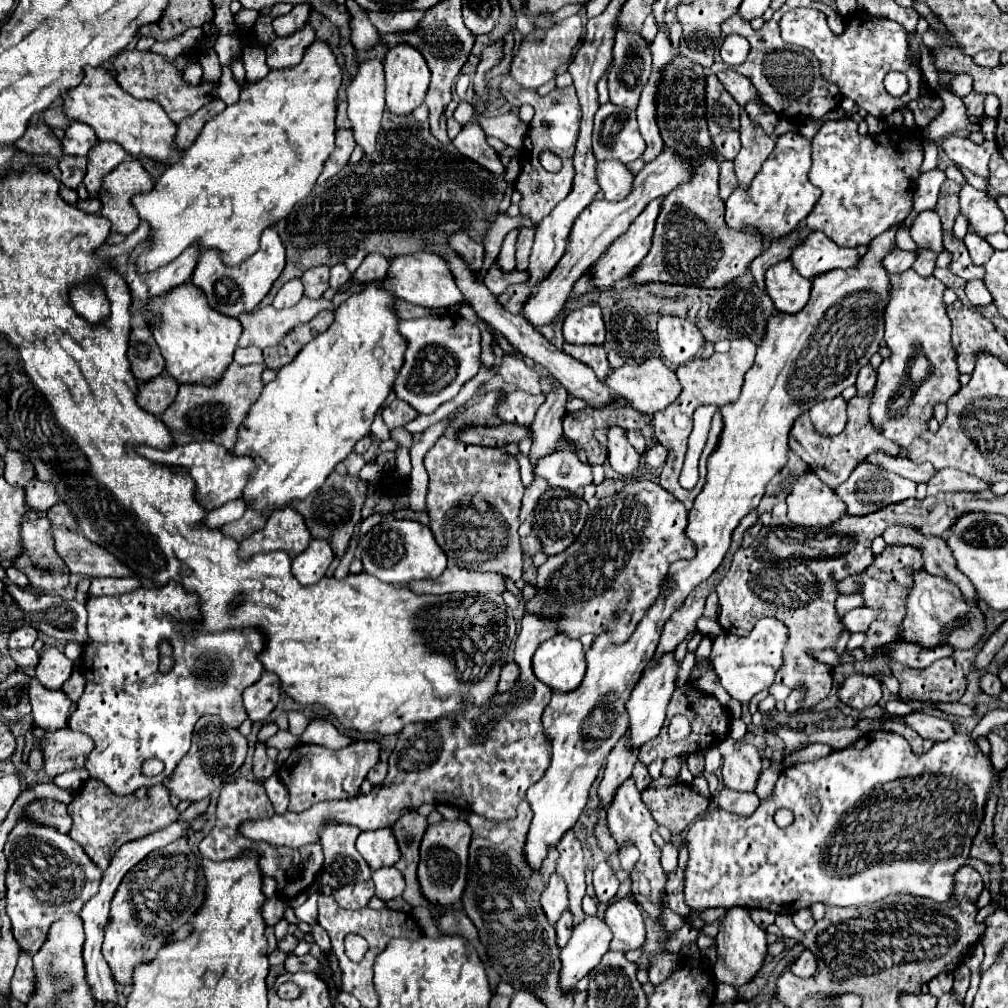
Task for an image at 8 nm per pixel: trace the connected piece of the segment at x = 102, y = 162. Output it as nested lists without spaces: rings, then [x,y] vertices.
[[[97,142],[97,148],[93,148],[93,152],[87,156],[89,164],[87,164],[87,174],[83,178],[83,184],[87,186],[87,192],[91,198],[99,196],[103,178],[109,172],[113,172],[125,160],[125,156],[127,152],[121,146]]]

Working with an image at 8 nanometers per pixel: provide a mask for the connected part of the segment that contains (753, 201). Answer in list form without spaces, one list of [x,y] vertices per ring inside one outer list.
[[[785,132],[777,136],[771,156],[763,162],[761,172],[753,178],[749,188],[735,189],[725,201],[725,222],[733,230],[753,226],[769,238],[787,236],[809,216],[809,212],[817,204],[817,198],[821,196],[819,188],[815,188],[809,182],[809,170],[811,170],[811,140],[807,140],[799,132]]]

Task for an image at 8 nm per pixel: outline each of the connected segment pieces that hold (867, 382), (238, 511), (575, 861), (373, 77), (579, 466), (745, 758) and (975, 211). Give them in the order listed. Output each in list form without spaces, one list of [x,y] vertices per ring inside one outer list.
[[[867,364],[865,368],[861,368],[859,376],[857,376],[857,382],[855,382],[855,388],[857,388],[857,394],[859,396],[865,396],[873,390],[875,386],[875,370]]]
[[[239,498],[239,500],[233,500],[229,504],[223,504],[219,508],[215,508],[209,516],[207,516],[207,524],[211,528],[217,528],[217,526],[223,526],[223,524],[229,524],[233,520],[239,520],[249,508],[249,502]]]
[[[567,830],[565,836],[557,844],[559,860],[557,874],[561,874],[569,888],[569,910],[573,912],[575,924],[579,924],[585,914],[581,910],[581,900],[585,896],[585,862],[581,842],[575,838],[573,830]]]
[[[373,58],[369,62],[361,62],[359,66],[359,74],[355,76],[355,80],[351,82],[351,86],[347,88],[347,114],[349,120],[353,124],[353,134],[355,134],[355,142],[363,148],[363,154],[373,154],[375,146],[377,146],[377,134],[381,130],[381,120],[383,120],[383,112],[385,112],[385,72],[383,72],[383,64],[381,60]]]
[[[553,452],[539,458],[533,472],[535,478],[545,478],[553,488],[577,490],[593,482],[591,468],[571,452]]]
[[[729,736],[719,744],[721,756],[723,756],[723,782],[727,788],[731,790],[739,790],[739,792],[755,792],[759,774],[761,774],[761,754],[753,744],[735,744]]]
[[[965,184],[959,194],[959,206],[961,214],[967,218],[977,236],[987,238],[989,234],[1005,230],[1007,218],[1003,216],[995,198],[987,196],[985,192],[979,192],[973,186]]]

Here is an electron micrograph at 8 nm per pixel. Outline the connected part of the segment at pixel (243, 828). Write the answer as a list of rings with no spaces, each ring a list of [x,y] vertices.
[[[525,612],[523,622],[521,622],[521,634],[515,644],[515,662],[521,668],[521,678],[519,682],[507,690],[499,692],[491,706],[485,708],[467,708],[467,716],[457,720],[457,724],[451,724],[449,720],[439,720],[437,724],[413,724],[401,732],[397,746],[393,748],[389,756],[389,772],[387,778],[383,780],[381,786],[375,786],[369,794],[359,794],[349,800],[329,800],[329,802],[319,802],[311,806],[305,812],[285,812],[285,814],[275,814],[273,818],[267,820],[251,820],[243,822],[239,826],[239,834],[249,838],[249,840],[263,840],[273,846],[285,846],[285,848],[301,848],[307,844],[319,842],[319,832],[325,824],[335,822],[335,824],[347,824],[347,826],[357,826],[359,830],[379,830],[379,828],[389,828],[399,820],[405,812],[419,808],[425,802],[445,802],[453,804],[461,810],[471,810],[479,816],[485,816],[487,820],[513,820],[517,816],[517,804],[525,800],[525,792],[529,786],[533,786],[547,770],[549,760],[551,760],[551,742],[549,736],[543,730],[541,716],[551,700],[551,688],[545,686],[543,682],[537,680],[531,668],[531,654],[537,650],[537,646],[559,634],[559,620],[543,616],[543,614],[531,614]]]

